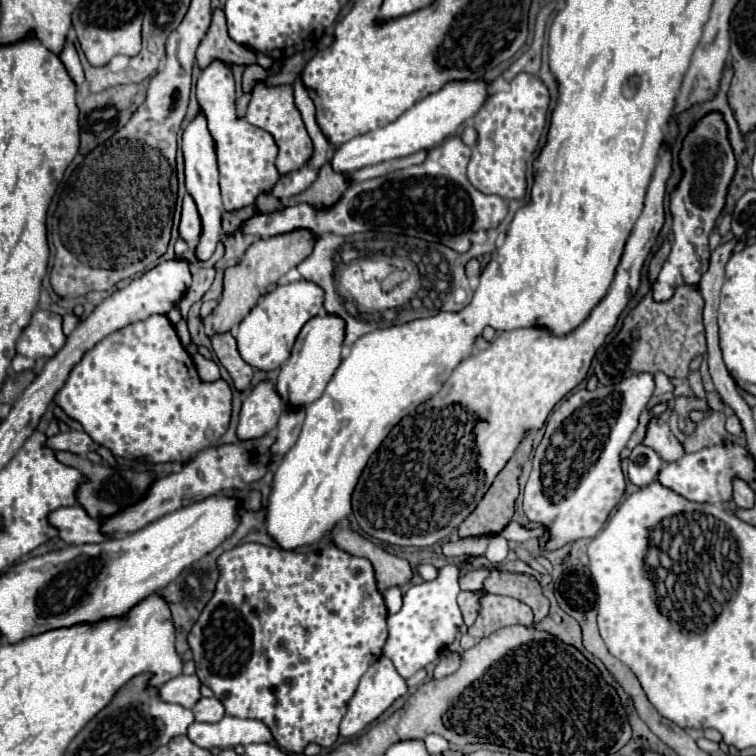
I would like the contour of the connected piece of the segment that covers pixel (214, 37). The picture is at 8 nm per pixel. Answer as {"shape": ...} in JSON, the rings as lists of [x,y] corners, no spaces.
{"shape":[[[214,10],[212,24],[196,50],[196,62],[200,68],[210,66],[214,60],[222,60],[226,66],[248,66],[256,62],[253,50],[230,40],[222,10]]]}

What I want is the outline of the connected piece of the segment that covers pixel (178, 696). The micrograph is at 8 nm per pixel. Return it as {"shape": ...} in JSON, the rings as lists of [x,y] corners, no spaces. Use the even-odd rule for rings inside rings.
{"shape":[[[196,674],[192,676],[176,676],[174,680],[166,682],[160,686],[160,696],[164,702],[176,702],[182,704],[184,708],[192,708],[202,696],[200,696],[200,686],[202,682],[198,680]]]}

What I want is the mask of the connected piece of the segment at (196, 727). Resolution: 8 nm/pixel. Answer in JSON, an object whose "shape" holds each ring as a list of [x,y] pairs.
{"shape":[[[224,716],[220,722],[202,724],[192,722],[186,734],[196,746],[212,750],[212,748],[230,748],[230,746],[246,746],[252,742],[270,742],[272,734],[266,724],[258,720],[244,720],[234,716]]]}

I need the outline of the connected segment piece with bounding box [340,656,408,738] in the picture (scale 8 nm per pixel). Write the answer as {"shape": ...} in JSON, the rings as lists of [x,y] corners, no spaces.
{"shape":[[[380,656],[368,670],[366,674],[362,676],[360,680],[360,686],[356,690],[356,694],[352,696],[352,700],[348,702],[348,710],[342,718],[342,724],[340,724],[340,736],[344,738],[350,738],[350,736],[356,736],[360,730],[364,730],[370,722],[374,722],[386,708],[392,706],[392,702],[400,696],[404,696],[408,690],[406,686],[406,680],[398,674],[398,670],[394,668],[394,664],[390,664],[390,660],[386,660],[386,656]]]}

